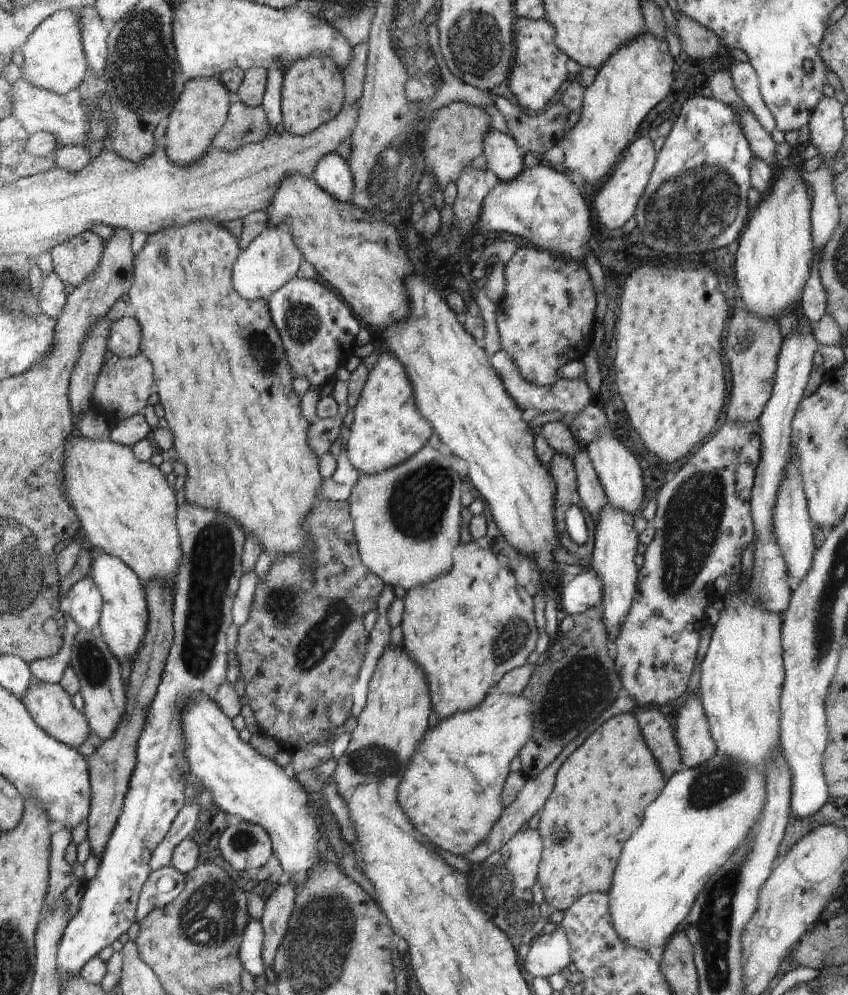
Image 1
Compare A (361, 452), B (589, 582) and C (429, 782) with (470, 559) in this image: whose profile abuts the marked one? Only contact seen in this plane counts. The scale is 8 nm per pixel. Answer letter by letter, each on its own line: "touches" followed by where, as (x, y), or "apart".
A: apart
B: apart
C: touches (467, 709)

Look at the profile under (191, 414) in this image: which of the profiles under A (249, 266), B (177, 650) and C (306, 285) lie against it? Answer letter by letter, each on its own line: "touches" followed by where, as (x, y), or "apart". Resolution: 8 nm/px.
A: touches (234, 288)
B: touches (217, 510)
C: touches (282, 342)

